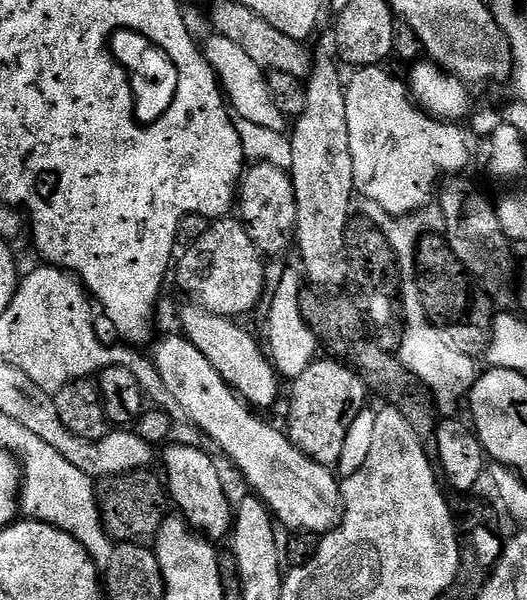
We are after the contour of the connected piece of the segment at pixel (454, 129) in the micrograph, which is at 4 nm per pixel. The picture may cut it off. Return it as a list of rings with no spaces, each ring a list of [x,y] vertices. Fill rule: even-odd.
[[[377,66],[356,70],[351,83],[349,79],[345,87],[353,181],[356,192],[381,205],[385,213],[392,217],[411,217],[422,212],[419,211],[422,207],[430,203],[432,206],[440,180],[463,173],[471,159],[471,151],[459,128],[462,126],[431,118],[412,99],[408,84],[383,70],[387,69]]]

